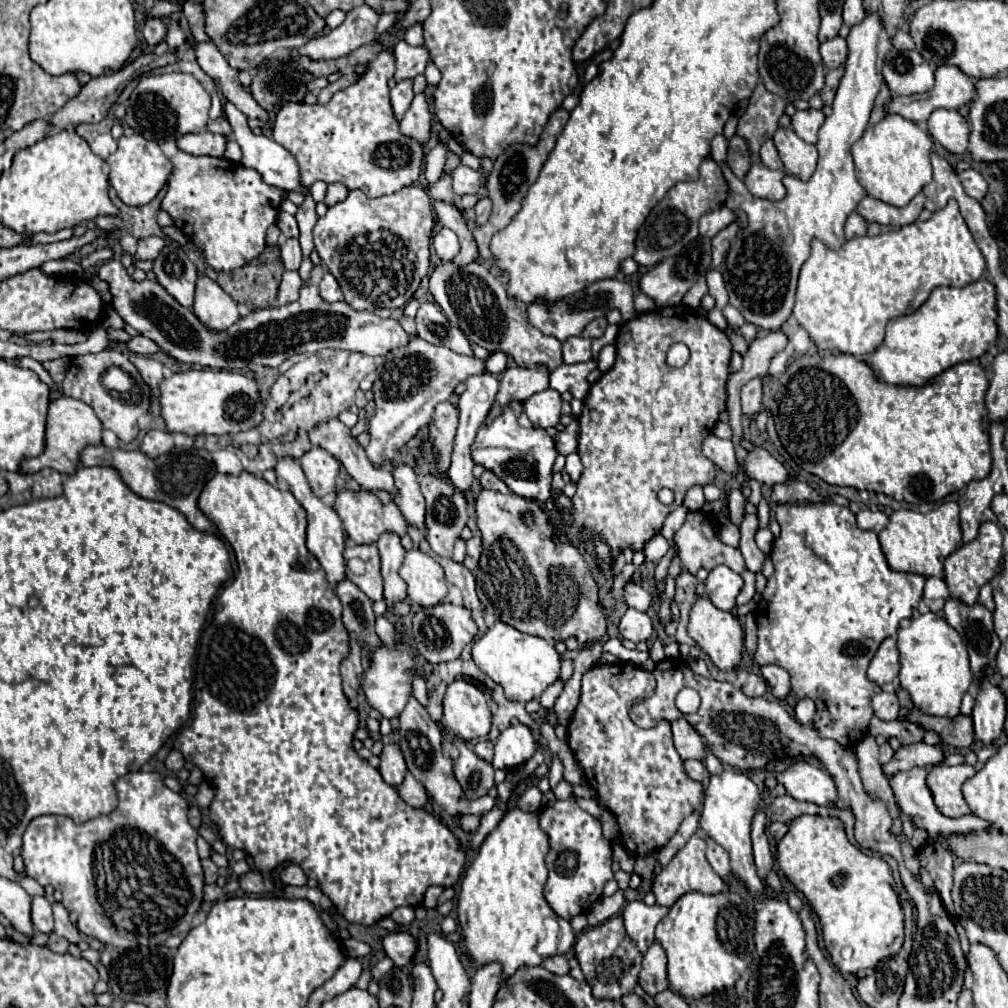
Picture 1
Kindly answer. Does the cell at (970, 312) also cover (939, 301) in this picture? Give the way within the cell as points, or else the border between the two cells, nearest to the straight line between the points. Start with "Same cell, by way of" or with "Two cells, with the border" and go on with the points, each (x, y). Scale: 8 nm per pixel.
Same cell, by way of (953, 312)

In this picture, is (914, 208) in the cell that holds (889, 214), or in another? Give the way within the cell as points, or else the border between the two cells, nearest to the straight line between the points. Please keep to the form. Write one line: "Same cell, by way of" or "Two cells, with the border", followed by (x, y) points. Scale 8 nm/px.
Same cell, by way of (902, 220)

